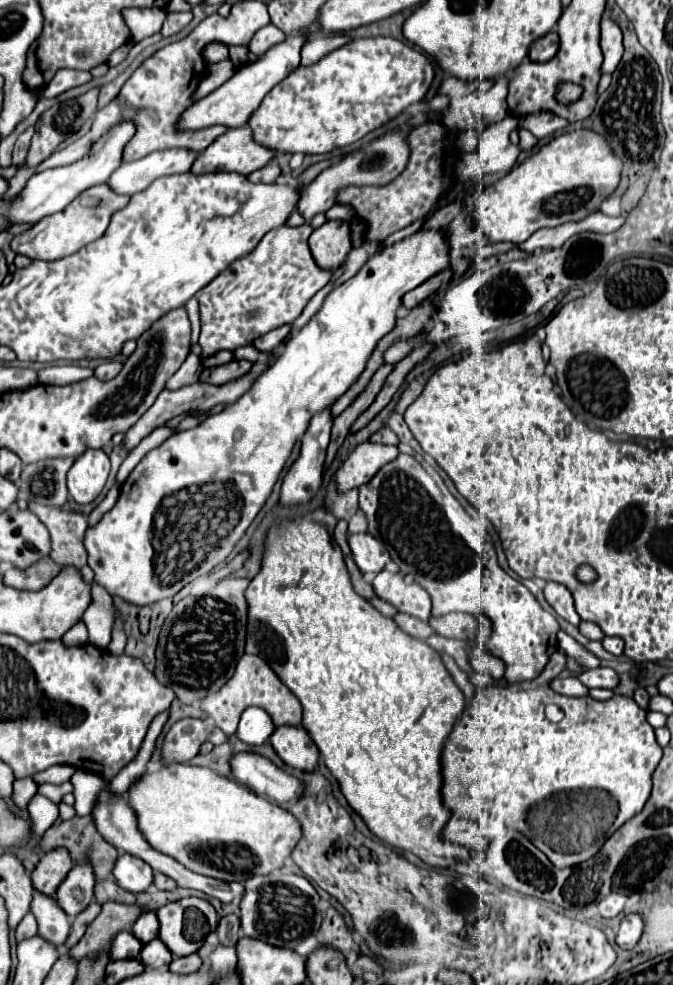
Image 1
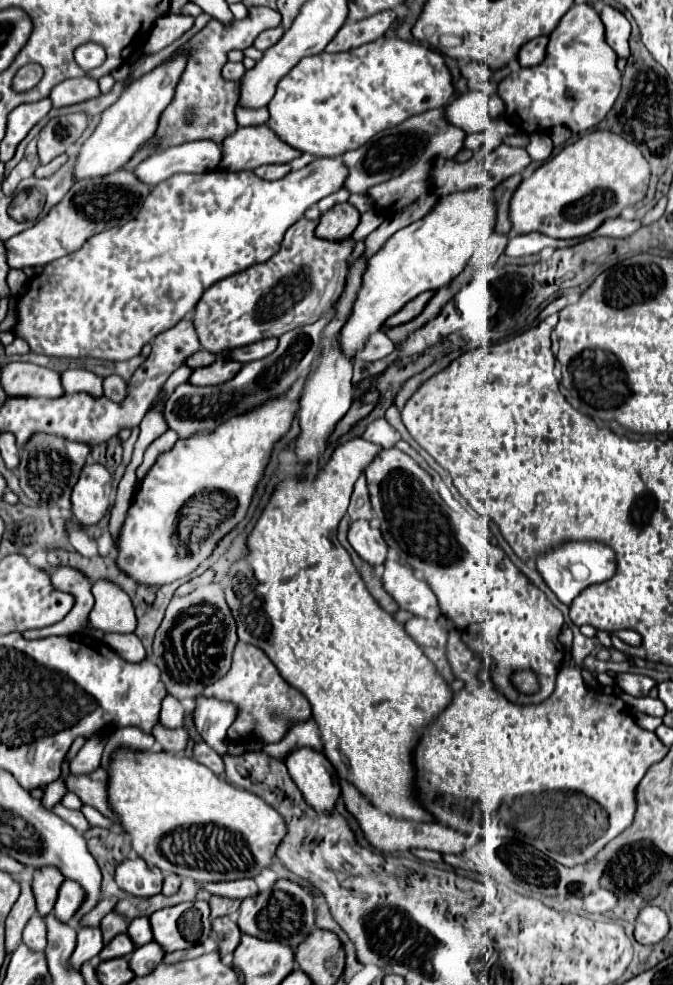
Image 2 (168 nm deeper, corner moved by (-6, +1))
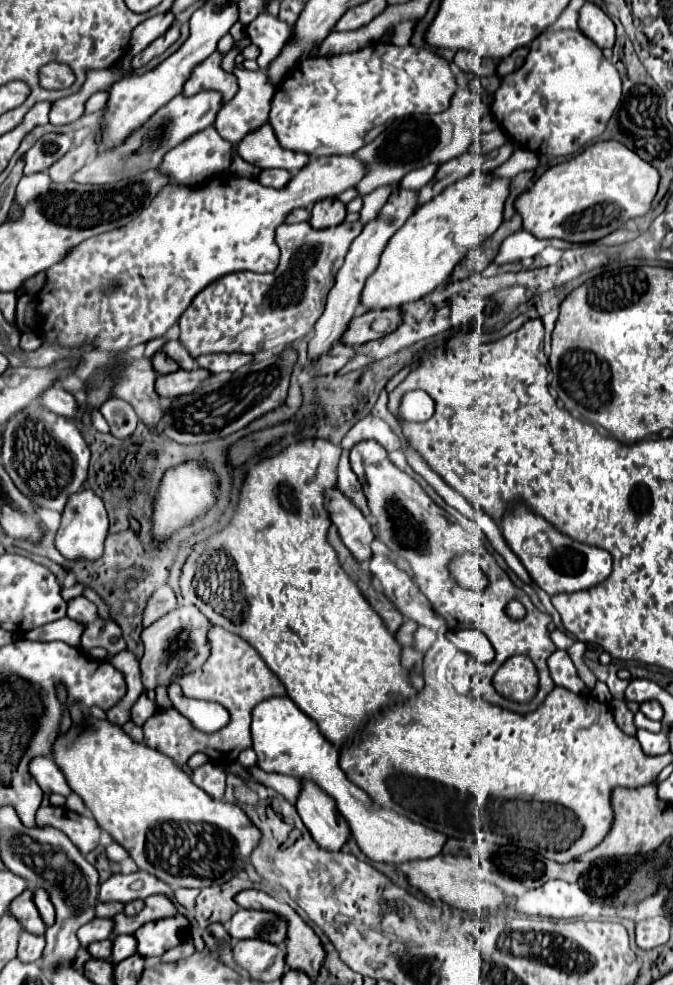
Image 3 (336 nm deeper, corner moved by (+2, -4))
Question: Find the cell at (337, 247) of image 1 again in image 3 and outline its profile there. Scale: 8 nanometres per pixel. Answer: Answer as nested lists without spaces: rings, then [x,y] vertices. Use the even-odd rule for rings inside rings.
[[[326,198],[326,200],[316,202],[312,216],[310,216],[310,226],[314,230],[334,228],[334,226],[342,224],[344,218],[346,218],[346,206],[336,198]]]

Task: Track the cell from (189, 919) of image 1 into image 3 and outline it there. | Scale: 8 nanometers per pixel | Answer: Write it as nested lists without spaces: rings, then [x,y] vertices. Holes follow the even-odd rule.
[[[176,914],[172,918],[162,918],[156,922],[146,922],[138,932],[134,932],[134,938],[138,934],[138,954],[144,958],[162,956],[170,948],[176,948],[188,938],[190,922],[184,914]]]

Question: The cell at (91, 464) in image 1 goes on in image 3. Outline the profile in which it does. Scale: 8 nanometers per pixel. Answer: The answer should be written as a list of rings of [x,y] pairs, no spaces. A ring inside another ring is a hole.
[[[82,488],[74,492],[74,496],[70,496],[62,512],[62,524],[56,532],[56,548],[68,560],[76,560],[76,558],[96,560],[102,556],[102,548],[104,548],[102,544],[104,544],[106,534],[108,534],[108,516],[106,516],[106,508],[100,496],[90,488]]]

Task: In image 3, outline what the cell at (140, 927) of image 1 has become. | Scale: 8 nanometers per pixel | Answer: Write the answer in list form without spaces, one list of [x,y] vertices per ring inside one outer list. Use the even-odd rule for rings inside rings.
[[[122,934],[114,938],[114,946],[112,946],[112,964],[122,962],[126,956],[132,956],[136,952],[136,940],[132,934]]]

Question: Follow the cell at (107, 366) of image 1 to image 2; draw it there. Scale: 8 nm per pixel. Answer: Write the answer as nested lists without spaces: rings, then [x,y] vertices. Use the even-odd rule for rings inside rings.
[[[118,377],[104,379],[104,397],[106,399],[122,403],[122,399],[126,399],[126,393],[128,393],[128,387],[126,387],[124,379],[118,379]]]

